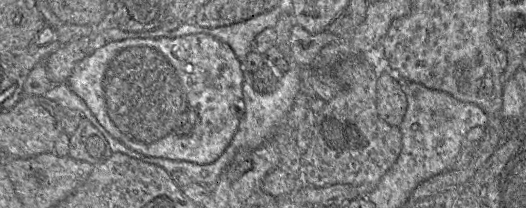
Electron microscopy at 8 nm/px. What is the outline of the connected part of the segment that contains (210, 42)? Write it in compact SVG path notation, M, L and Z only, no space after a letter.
M188 34L175 38L129 38L110 41L83 58L69 77L68 85L88 106L102 127L126 147L145 156L189 161L199 165L214 162L231 142L244 112L242 85L244 68L226 43L207 34Z

